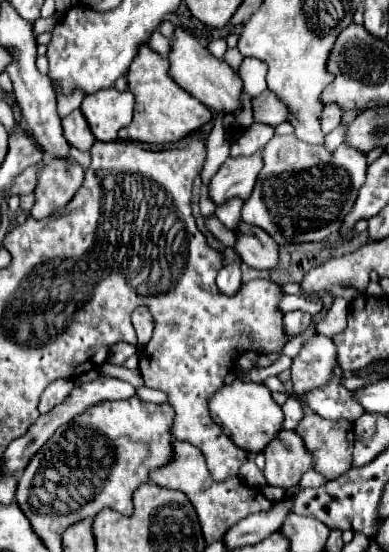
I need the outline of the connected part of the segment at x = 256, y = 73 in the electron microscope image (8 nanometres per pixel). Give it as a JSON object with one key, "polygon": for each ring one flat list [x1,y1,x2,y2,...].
{"polygon":[[245,57,237,73,241,75,245,91,251,97,257,97,257,95,261,95,267,89,267,83,265,83,265,63,261,63,261,59]]}

